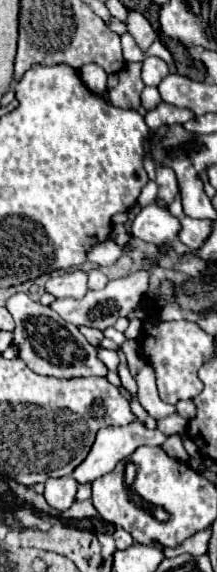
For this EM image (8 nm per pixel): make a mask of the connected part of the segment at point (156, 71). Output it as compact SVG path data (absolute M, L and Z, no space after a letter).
M150 56L143 61L141 79L145 85L159 85L163 77L172 72L165 61L156 56Z

